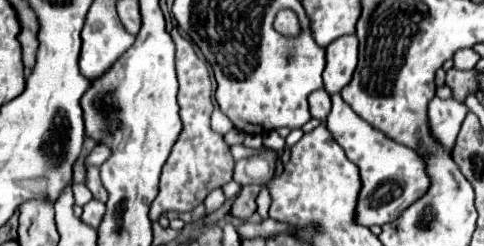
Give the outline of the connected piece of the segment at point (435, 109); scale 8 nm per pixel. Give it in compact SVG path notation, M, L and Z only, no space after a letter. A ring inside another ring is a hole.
M434 97L428 103L428 129L436 143L440 143L448 153L452 151L460 125L466 117L468 109L462 103L454 103L454 99L438 99Z

